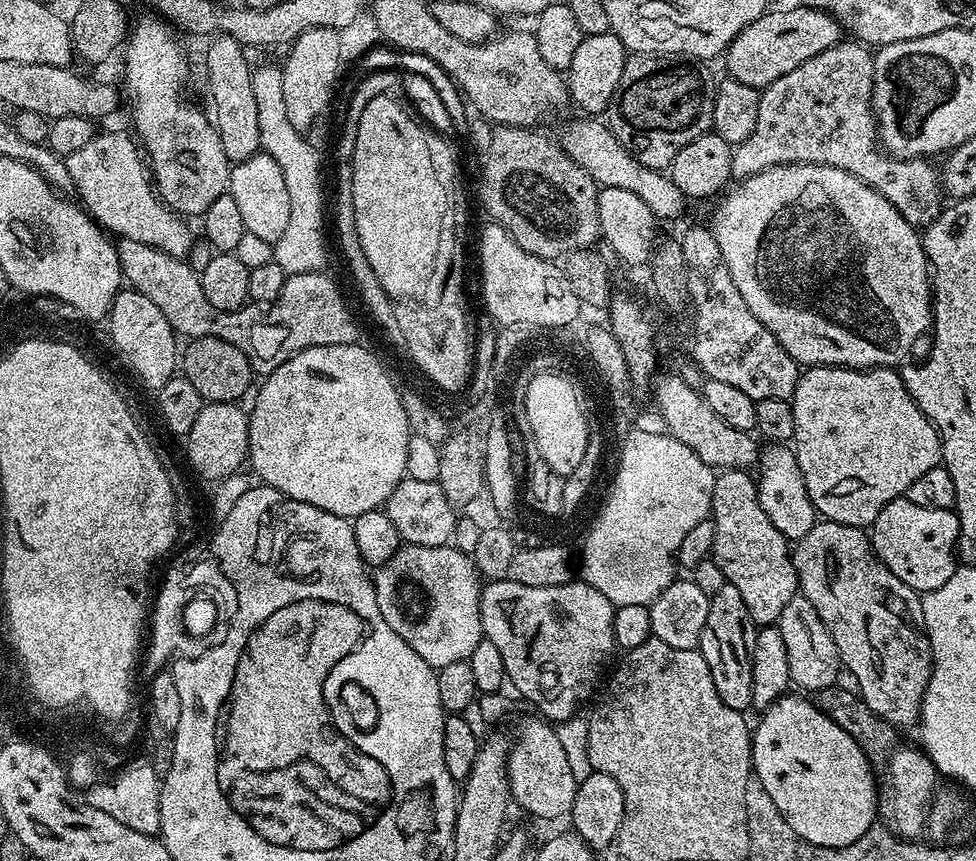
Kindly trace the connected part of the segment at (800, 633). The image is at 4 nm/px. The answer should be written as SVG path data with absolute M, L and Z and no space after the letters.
M797 594L786 602L786 610L782 610L778 621L782 634L782 642L786 642L786 659L790 661L790 678L797 689L808 694L817 694L823 688L835 685L842 676L842 665L838 646L834 646L834 638L830 638L830 630L826 630L826 622L818 618L818 610L810 606L805 596Z

